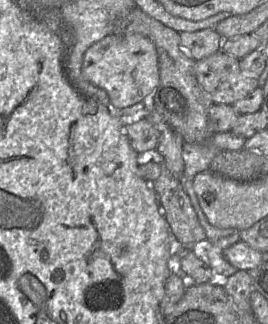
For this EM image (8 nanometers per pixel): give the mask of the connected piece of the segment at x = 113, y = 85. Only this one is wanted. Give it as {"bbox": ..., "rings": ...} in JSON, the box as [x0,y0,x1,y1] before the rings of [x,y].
{"bbox":[81,34,160,110],"rings":[[[111,34],[94,43],[84,54],[81,72],[84,80],[107,93],[109,107],[113,110],[122,110],[151,99],[160,82],[156,47],[140,34]]]}

